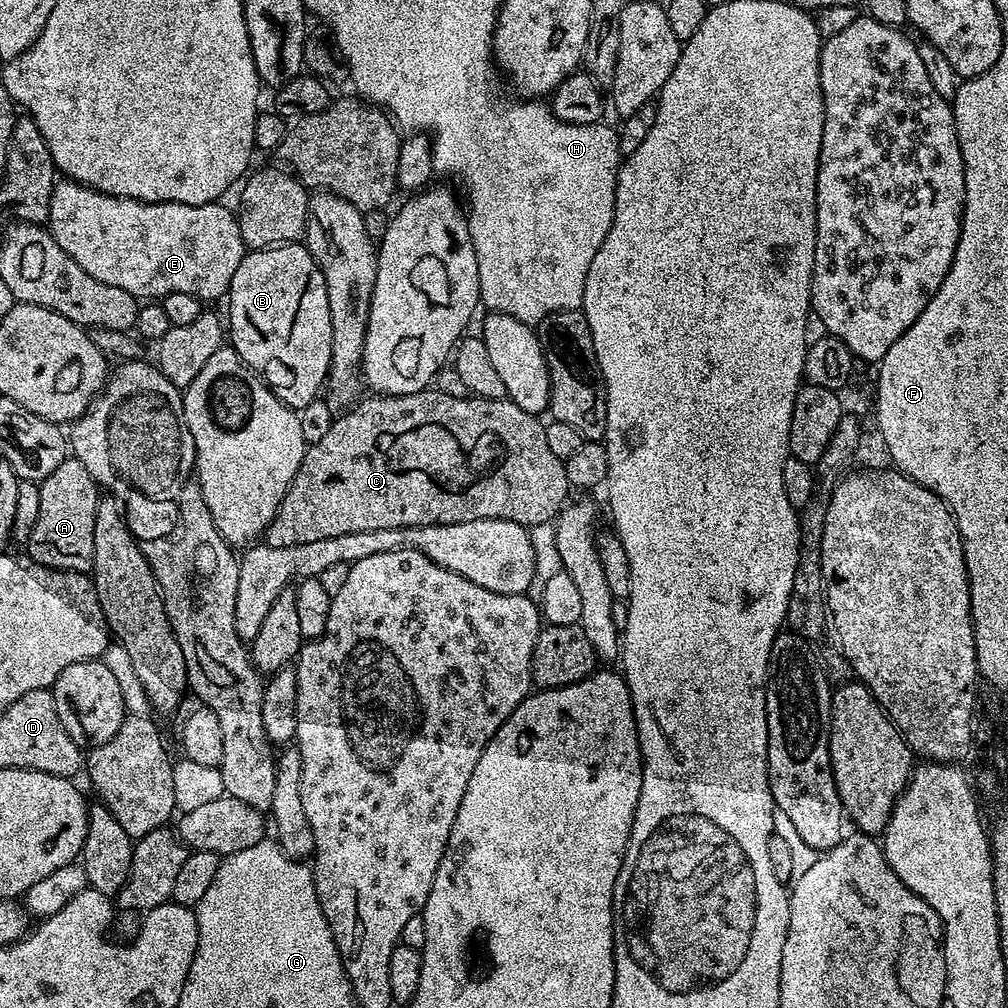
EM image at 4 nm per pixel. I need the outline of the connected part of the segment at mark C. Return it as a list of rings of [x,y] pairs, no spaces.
[[[425,390],[423,392],[415,392],[414,394],[402,394],[401,396],[382,396],[379,394],[369,395],[369,400],[364,400],[360,405],[349,407],[345,416],[337,415],[329,424],[326,434],[322,434],[322,438],[309,443],[304,450],[302,458],[302,466],[298,466],[298,474],[294,474],[294,478],[290,482],[290,486],[286,490],[286,494],[282,498],[282,502],[278,506],[278,510],[274,514],[272,521],[268,523],[268,529],[264,531],[262,537],[263,543],[270,546],[302,546],[306,542],[322,542],[322,538],[338,538],[338,534],[362,534],[362,530],[394,530],[395,528],[421,528],[422,526],[430,526],[431,524],[457,524],[458,522],[474,522],[482,518],[494,518],[495,520],[509,520],[510,522],[518,522],[525,526],[533,524],[552,524],[556,517],[560,514],[560,509],[565,507],[566,501],[569,499],[570,485],[566,478],[566,470],[564,469],[564,461],[558,458],[558,454],[550,451],[550,445],[546,443],[546,430],[544,429],[545,421],[540,416],[531,416],[526,414],[526,410],[522,410],[522,406],[514,406],[514,402],[507,398],[502,400],[491,400],[490,398],[482,398],[481,396],[473,396],[471,394],[460,396],[451,396],[448,392],[432,392],[433,390]]]

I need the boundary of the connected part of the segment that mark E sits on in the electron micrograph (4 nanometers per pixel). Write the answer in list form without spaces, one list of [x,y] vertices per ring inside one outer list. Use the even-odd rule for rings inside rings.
[[[60,178],[52,191],[46,227],[54,242],[58,242],[90,278],[98,278],[98,282],[106,282],[106,286],[118,286],[118,290],[126,290],[126,294],[144,302],[156,302],[172,294],[193,295],[209,302],[219,296],[220,299],[227,297],[234,270],[238,270],[238,262],[242,262],[246,251],[237,213],[222,205],[220,202],[198,206],[147,204],[87,188],[77,180]]]

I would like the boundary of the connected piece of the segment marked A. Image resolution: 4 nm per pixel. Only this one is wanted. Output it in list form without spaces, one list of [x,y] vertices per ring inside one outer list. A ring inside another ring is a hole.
[[[66,458],[46,479],[39,481],[42,503],[38,505],[38,522],[26,541],[27,555],[42,566],[59,568],[62,572],[92,571],[94,554],[94,518],[102,492],[90,478],[90,470],[74,458]]]

